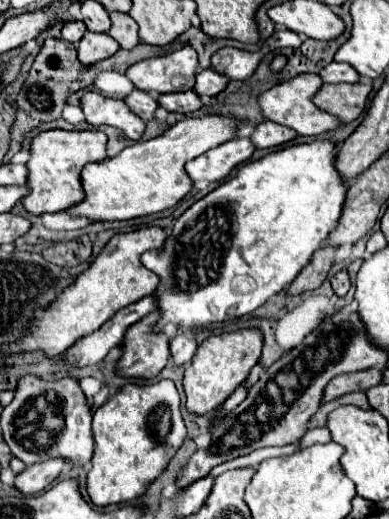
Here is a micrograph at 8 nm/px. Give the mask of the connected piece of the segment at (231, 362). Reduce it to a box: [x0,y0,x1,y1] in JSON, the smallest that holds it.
[183,327,263,415]

